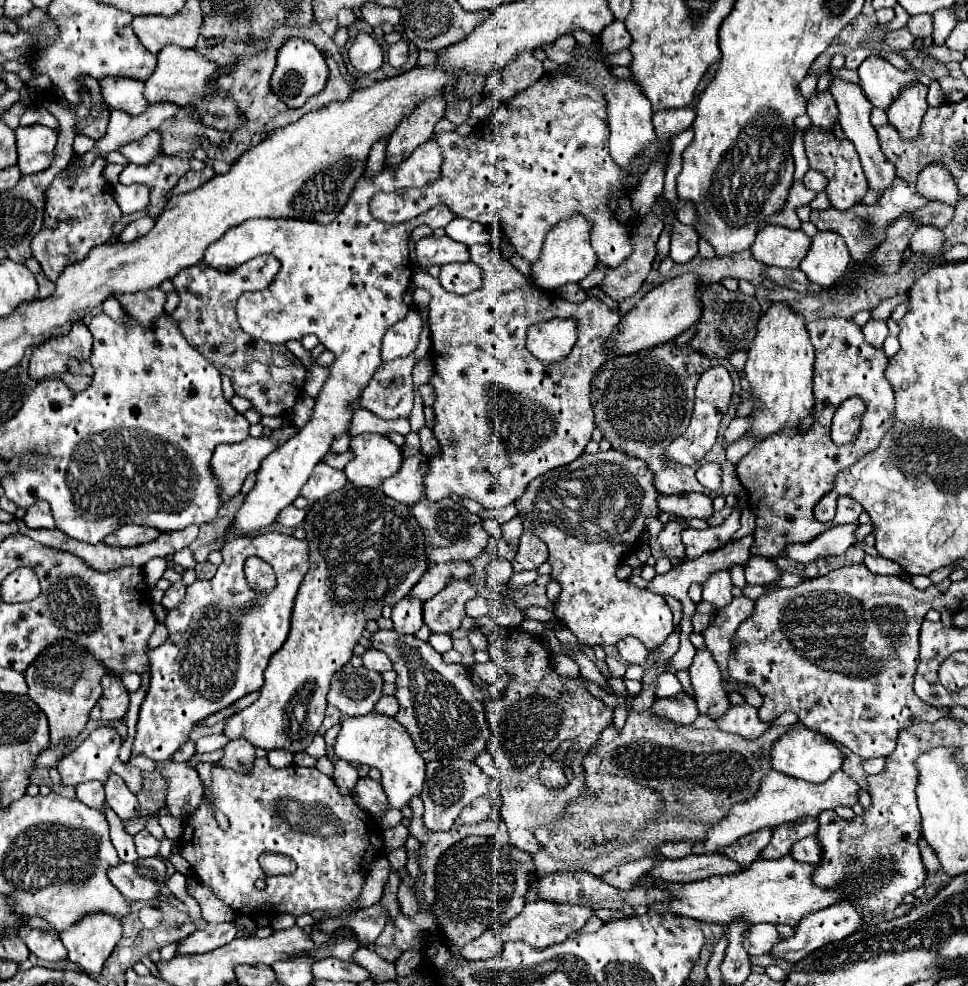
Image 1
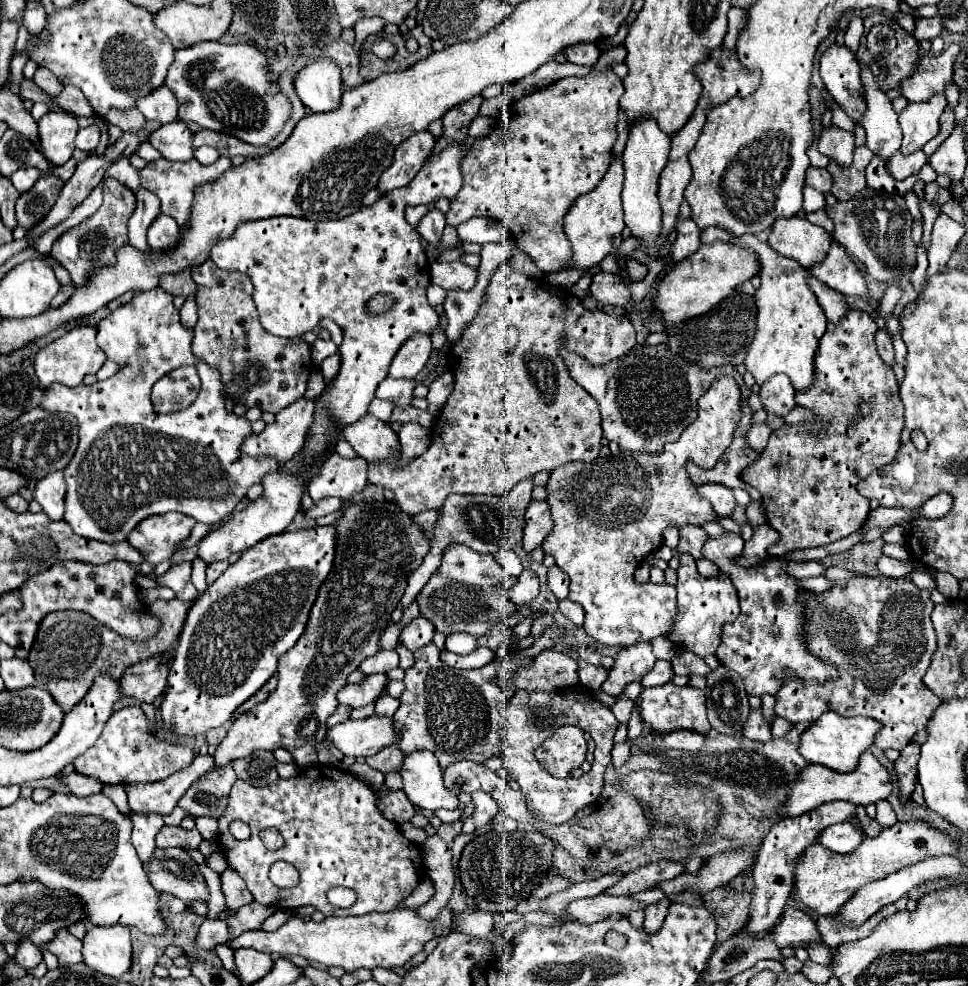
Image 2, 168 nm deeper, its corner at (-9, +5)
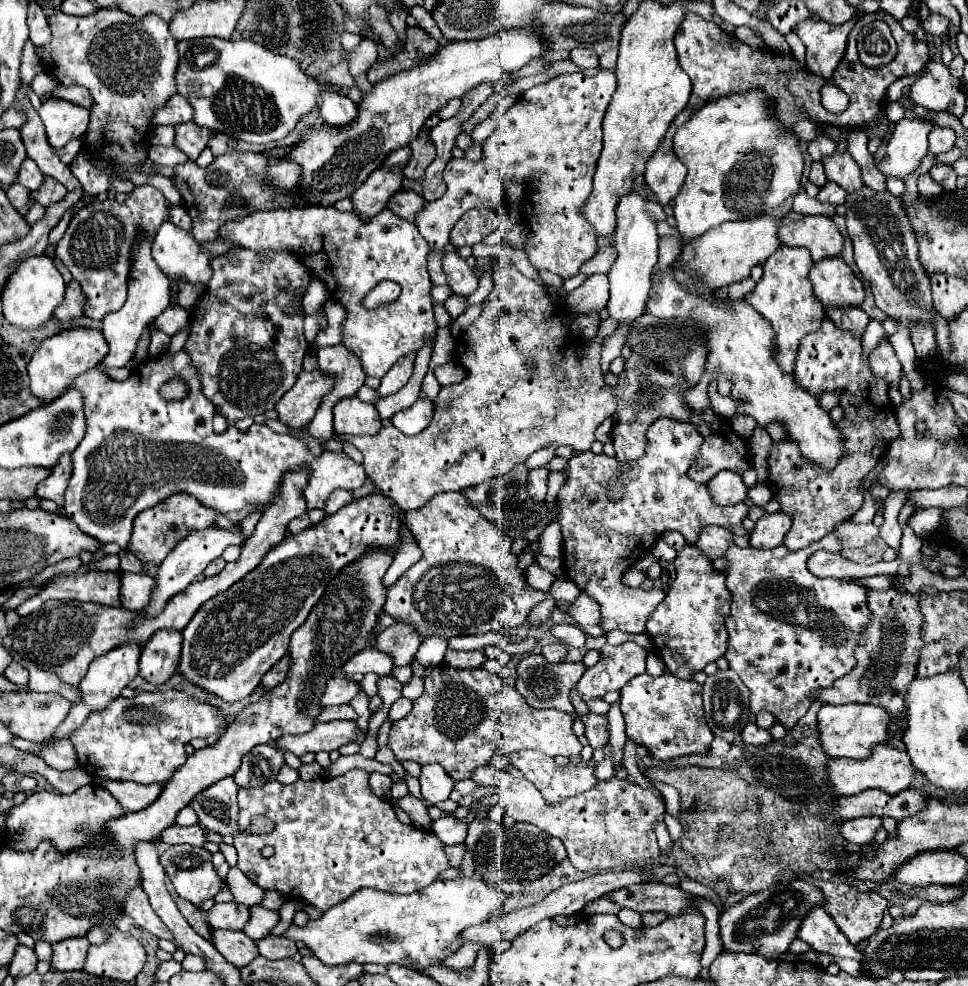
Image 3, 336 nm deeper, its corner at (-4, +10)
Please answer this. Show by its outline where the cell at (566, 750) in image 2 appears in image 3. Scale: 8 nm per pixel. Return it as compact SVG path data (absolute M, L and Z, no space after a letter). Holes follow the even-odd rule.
M425 666L425 692L413 700L411 712L393 722L387 746L399 762L437 762L453 780L469 778L471 770L489 764L495 754L541 750L547 756L581 754L573 734L573 718L561 710L535 710L523 696L501 684L495 672L485 668L457 670L451 666Z

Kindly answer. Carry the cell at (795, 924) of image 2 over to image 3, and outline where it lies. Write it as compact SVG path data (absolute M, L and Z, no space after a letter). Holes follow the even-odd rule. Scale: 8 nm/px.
M815 908L807 920L799 926L799 940L807 942L815 952L825 952L831 956L845 956L845 958L855 958L863 960L861 952L847 942L847 938L837 930L835 922L823 908Z

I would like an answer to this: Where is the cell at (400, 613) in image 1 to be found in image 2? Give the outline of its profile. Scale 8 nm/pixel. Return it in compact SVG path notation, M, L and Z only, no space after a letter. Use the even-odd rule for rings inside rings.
M416 617L412 623L408 623L402 633L400 633L400 643L408 649L408 651L418 651L420 647L432 643L434 637L434 629L432 623L424 621L424 617Z

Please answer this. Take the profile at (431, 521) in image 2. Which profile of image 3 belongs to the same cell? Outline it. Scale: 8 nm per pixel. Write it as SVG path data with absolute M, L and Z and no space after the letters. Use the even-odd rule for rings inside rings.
M443 492L433 496L423 508L405 512L405 518L419 548L423 550L423 558L413 564L391 588L387 588L383 612L391 614L397 622L411 624L423 638L433 634L441 638L485 632L505 634L507 630L523 624L531 608L545 600L545 594L531 588L525 574L519 572L517 556L511 554L511 538L471 508L461 492Z

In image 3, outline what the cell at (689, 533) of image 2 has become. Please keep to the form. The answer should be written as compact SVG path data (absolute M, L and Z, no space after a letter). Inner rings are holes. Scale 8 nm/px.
M707 526L703 532L699 532L699 540L695 546L703 552L703 556L709 556L709 560L715 560L723 556L723 552L729 548L727 544L733 542L733 534L727 528L721 526Z

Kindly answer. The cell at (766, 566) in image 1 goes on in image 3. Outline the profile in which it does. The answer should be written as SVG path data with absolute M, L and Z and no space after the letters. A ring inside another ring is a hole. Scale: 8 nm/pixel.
M819 550L811 554L807 560L807 568L817 578L861 578L861 576L875 576L875 566L853 564L845 560L841 554L833 554L827 550Z

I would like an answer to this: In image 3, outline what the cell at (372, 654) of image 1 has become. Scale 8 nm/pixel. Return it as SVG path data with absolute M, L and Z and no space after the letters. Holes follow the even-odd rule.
M365 648L361 650L357 656L353 656L345 666L345 672L353 674L353 672L361 672L361 674L391 674L393 664L391 664L391 656L387 656L385 652L379 652L377 648Z

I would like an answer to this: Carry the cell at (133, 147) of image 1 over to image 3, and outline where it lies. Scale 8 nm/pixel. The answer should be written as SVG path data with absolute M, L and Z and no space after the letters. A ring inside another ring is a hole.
M193 122L175 126L175 146L187 154L189 160L197 160L201 150L207 146L211 132L207 128L199 128Z

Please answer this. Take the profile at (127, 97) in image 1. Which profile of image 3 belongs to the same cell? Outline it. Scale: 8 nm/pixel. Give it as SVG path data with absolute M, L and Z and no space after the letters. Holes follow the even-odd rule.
M175 94L175 96L171 96L171 100L167 100L165 108L155 110L153 120L155 120L157 126L161 126L161 124L175 126L175 124L181 124L181 122L189 122L191 116L193 116L193 108L189 106L189 102L183 96Z

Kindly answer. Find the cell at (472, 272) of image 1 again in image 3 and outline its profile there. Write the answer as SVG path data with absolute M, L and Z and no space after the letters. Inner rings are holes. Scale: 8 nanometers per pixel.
M447 252L443 256L443 272L447 276L447 286L461 296L469 296L477 290L477 276L467 266L467 262L457 256L457 252Z

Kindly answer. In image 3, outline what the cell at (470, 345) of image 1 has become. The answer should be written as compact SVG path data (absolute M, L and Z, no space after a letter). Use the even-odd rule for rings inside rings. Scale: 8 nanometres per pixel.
M511 262L492 267L492 280L495 286L483 302L483 314L457 338L455 360L465 368L467 376L459 384L441 388L433 402L434 414L427 430L413 436L413 444L393 426L381 428L377 436L337 436L339 440L349 440L363 454L367 478L405 512L425 506L439 492L457 492L507 474L535 450L551 444L571 446L577 452L591 450L593 432L615 412L615 398L603 382L599 364L607 338L595 334L579 344L565 324L567 316L555 306L549 292L539 282L525 278Z

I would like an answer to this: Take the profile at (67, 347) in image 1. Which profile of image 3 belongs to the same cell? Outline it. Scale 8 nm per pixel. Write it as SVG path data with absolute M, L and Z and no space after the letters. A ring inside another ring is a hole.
M75 326L69 330L61 330L59 334L43 340L43 344L39 344L39 348L35 350L35 356L27 364L33 396L41 398L43 402L55 400L73 384L73 380L79 374L83 374L89 368L95 368L105 358L107 352L109 352L109 346L101 330L87 328L87 326Z

